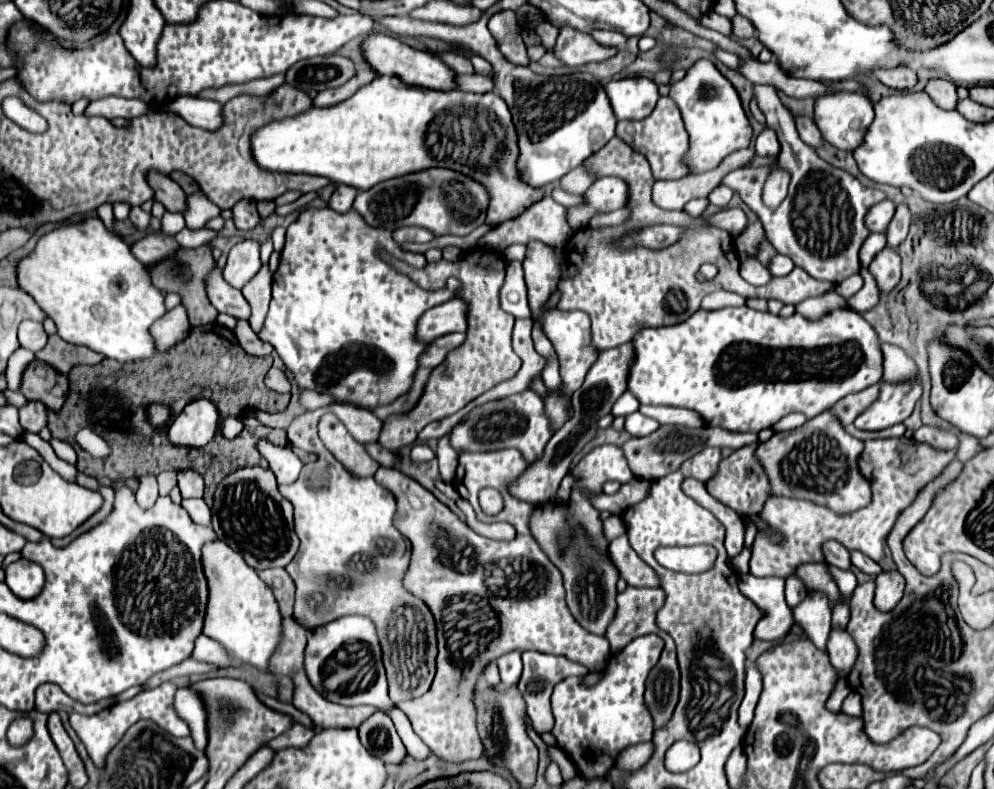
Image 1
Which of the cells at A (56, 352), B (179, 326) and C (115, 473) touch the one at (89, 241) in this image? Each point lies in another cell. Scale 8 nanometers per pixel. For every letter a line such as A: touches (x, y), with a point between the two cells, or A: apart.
A: touches (80, 345)
B: touches (153, 334)
C: touches (130, 362)

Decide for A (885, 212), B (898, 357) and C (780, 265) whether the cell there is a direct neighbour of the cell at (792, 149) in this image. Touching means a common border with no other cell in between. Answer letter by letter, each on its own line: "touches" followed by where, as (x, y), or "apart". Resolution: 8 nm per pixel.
A: touches (868, 211)
B: apart
C: touches (788, 257)

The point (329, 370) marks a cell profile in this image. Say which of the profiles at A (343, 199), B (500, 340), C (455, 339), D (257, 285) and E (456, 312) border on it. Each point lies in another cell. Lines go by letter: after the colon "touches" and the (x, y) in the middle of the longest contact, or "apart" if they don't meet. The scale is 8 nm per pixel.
A: touches (338, 211)
B: touches (415, 268)
C: touches (422, 353)
D: touches (269, 304)
E: touches (426, 312)

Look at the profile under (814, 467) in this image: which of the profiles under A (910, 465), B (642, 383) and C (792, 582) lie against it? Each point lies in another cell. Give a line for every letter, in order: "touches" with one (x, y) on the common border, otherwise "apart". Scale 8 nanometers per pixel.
A: touches (830, 506)
B: touches (818, 414)
C: apart

